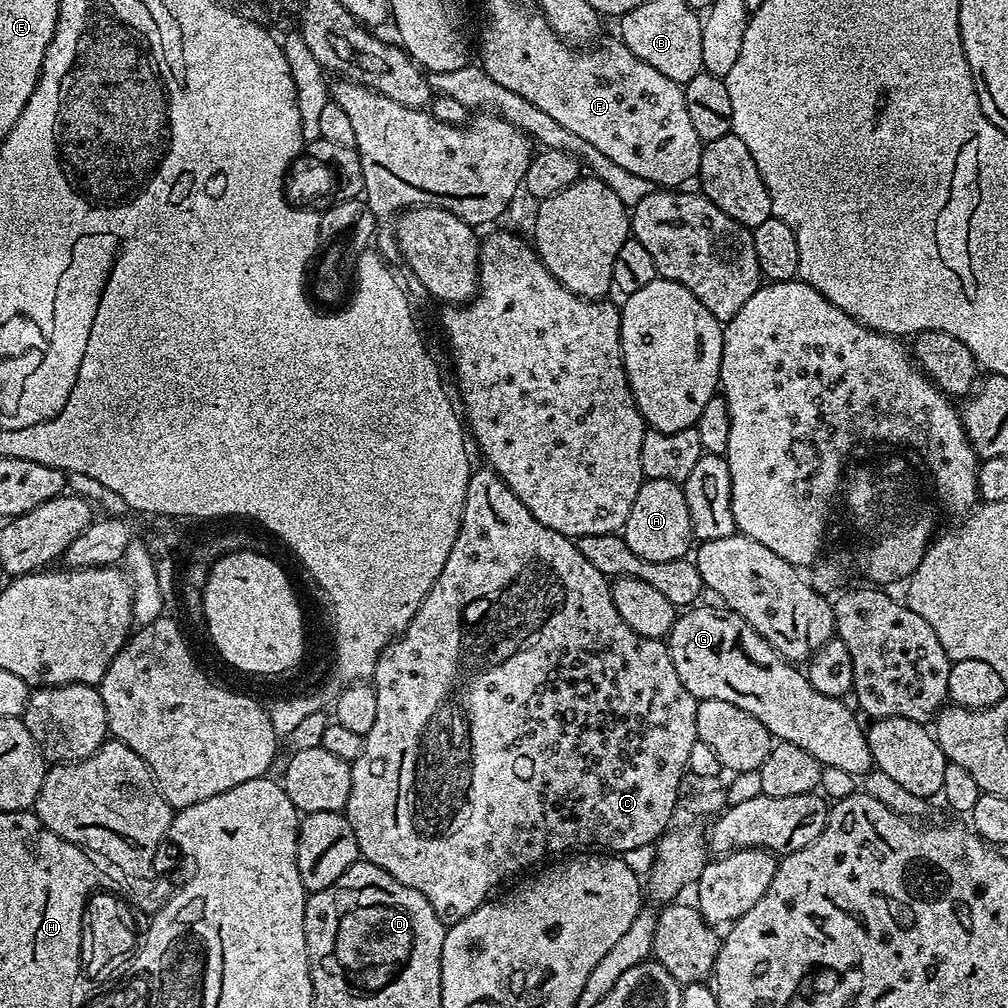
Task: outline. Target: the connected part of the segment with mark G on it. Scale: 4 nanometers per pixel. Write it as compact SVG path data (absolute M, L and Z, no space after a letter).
M692 606L681 611L676 617L674 626L666 637L668 653L674 662L674 670L678 670L678 678L682 678L682 686L690 690L697 701L717 700L730 702L738 706L738 710L746 710L746 714L754 714L762 726L777 741L785 740L794 746L806 750L823 767L834 766L838 770L846 770L853 778L863 778L873 771L872 755L868 745L865 725L856 721L857 713L844 705L843 699L827 696L814 686L810 686L807 675L800 672L795 663L784 659L780 653L766 642L738 614L729 612L723 607L700 608Z

